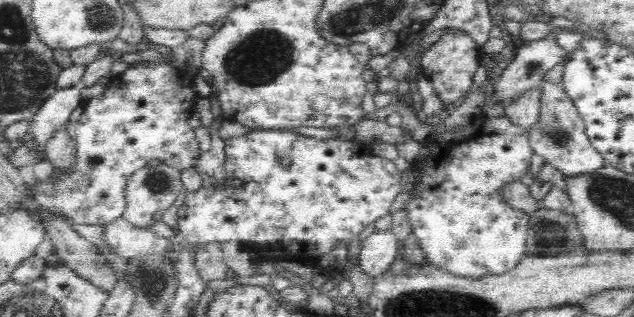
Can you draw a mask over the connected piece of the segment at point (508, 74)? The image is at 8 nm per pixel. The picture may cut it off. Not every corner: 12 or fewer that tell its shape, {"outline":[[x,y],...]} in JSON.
{"outline":[[555,33],[519,43],[489,86],[501,103],[567,55]]}

